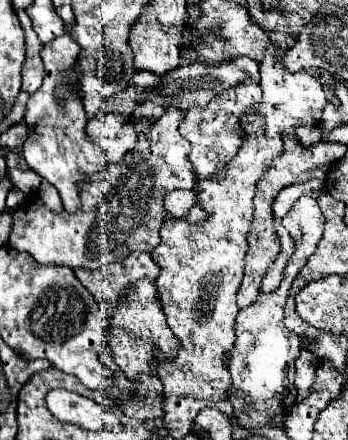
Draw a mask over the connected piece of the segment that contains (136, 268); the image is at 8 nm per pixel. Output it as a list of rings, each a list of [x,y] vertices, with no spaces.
[[[131,252],[127,258],[105,264],[97,270],[73,270],[79,282],[91,290],[91,294],[103,304],[107,312],[115,310],[121,298],[121,288],[129,288],[139,278],[147,276],[155,280],[159,276],[159,266],[151,260],[147,252]]]

